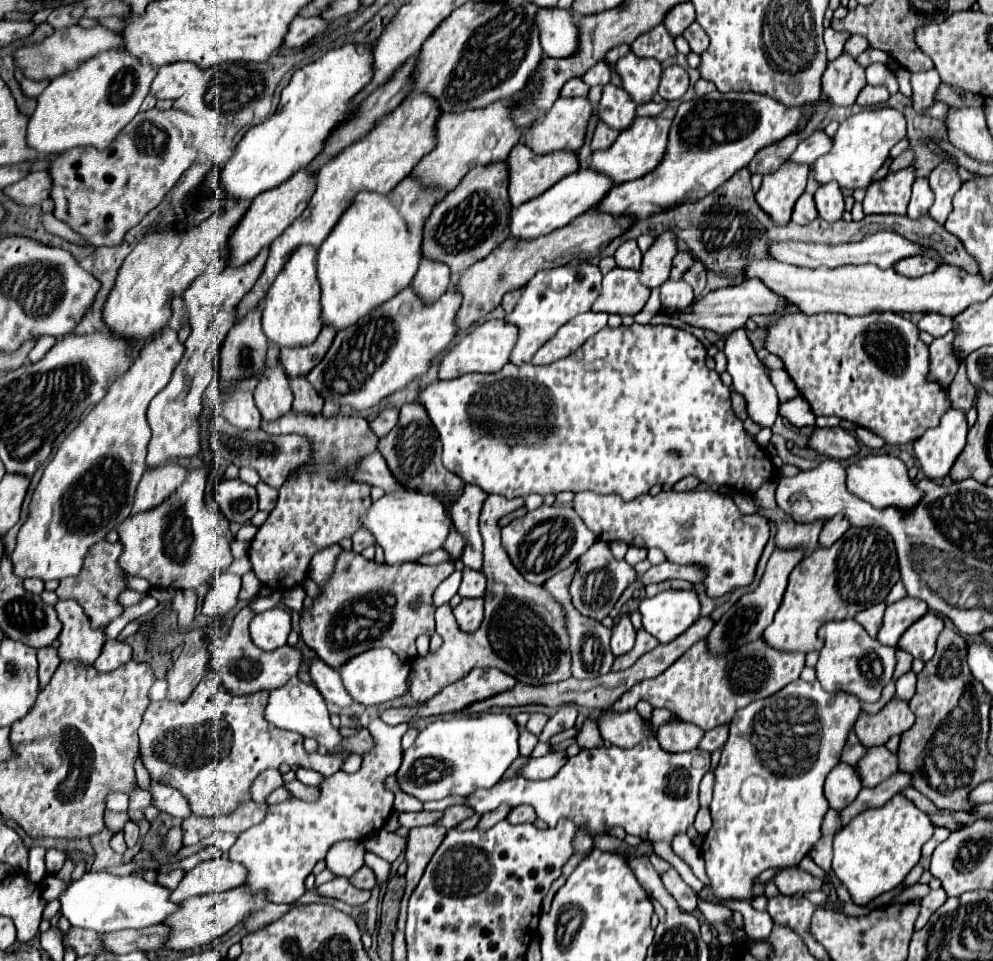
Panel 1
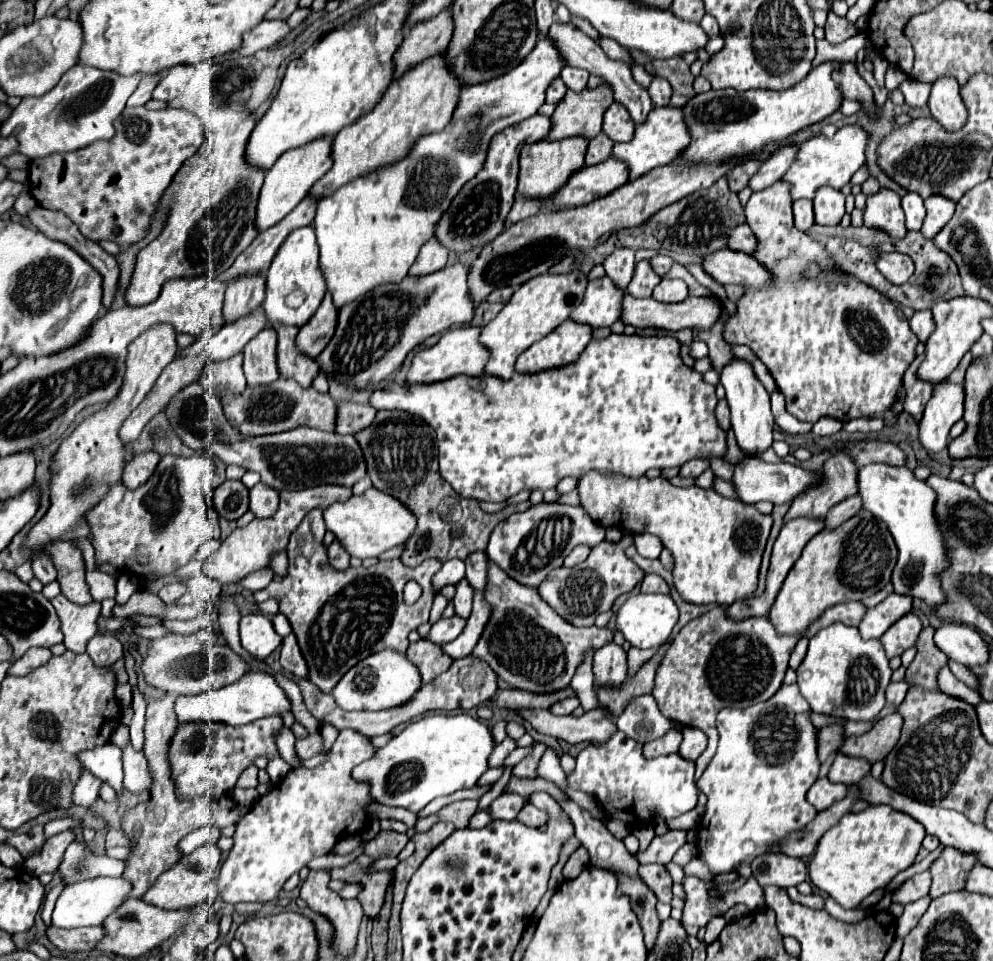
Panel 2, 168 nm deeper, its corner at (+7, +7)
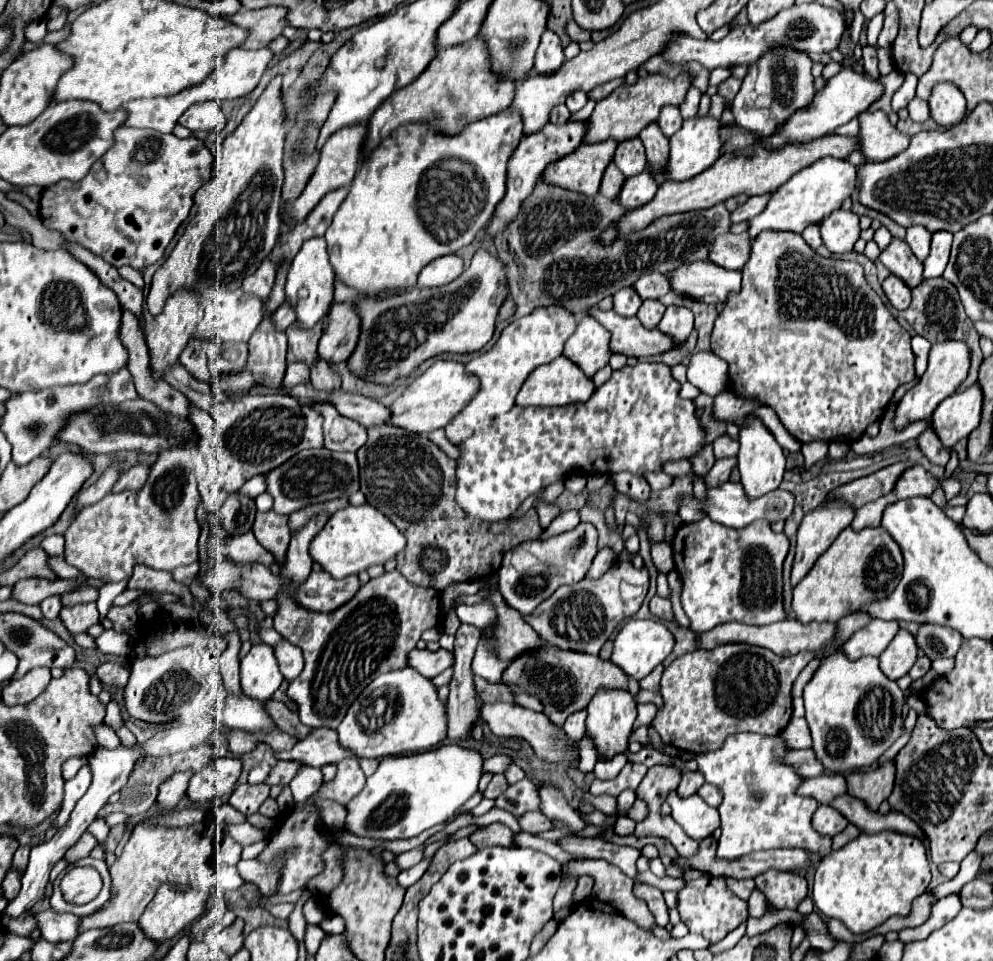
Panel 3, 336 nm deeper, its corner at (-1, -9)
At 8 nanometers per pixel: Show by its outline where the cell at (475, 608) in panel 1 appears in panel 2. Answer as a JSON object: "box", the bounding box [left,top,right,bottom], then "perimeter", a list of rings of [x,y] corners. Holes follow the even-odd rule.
{"box":[425,616,465,646],"perimeter":[[[451,616],[447,620],[439,620],[431,626],[425,640],[431,644],[437,644],[437,646],[453,642],[459,636],[459,632],[463,632],[463,624],[465,624],[465,620],[457,618],[457,616]]]}

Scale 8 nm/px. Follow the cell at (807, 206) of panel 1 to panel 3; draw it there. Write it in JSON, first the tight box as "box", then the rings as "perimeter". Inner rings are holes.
{"box":[801,224,823,250],"perimeter":[[[819,224],[807,226],[801,236],[803,236],[803,240],[805,240],[813,250],[817,250],[817,248],[823,244],[823,242],[821,242],[821,234],[819,234]]]}

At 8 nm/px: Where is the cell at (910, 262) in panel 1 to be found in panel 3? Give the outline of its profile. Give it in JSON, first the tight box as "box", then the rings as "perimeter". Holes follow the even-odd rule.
{"box":[883,276,911,310],"perimeter":[[[887,276],[883,282],[883,290],[897,310],[905,310],[911,304],[911,288],[907,288],[907,284],[903,284],[897,276]]]}

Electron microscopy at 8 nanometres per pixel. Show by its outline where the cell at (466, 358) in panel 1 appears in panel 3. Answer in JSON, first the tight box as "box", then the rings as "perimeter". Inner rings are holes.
{"box":[391,360,479,434],"perimeter":[[[437,360],[419,378],[415,378],[409,384],[409,388],[391,404],[393,412],[391,424],[405,428],[409,432],[429,434],[437,428],[447,426],[447,422],[467,406],[467,400],[471,400],[471,396],[475,396],[477,390],[479,390],[479,380],[475,380],[475,376],[467,376],[463,362]]]}

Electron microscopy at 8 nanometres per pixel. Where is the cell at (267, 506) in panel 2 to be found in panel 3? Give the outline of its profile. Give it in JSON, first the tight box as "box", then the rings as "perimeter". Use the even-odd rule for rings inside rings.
{"box":[253,510,291,564],"perimeter":[[[275,510],[257,512],[253,534],[261,542],[261,546],[275,556],[277,564],[281,564],[291,540],[291,534],[287,528],[287,516],[281,516]]]}

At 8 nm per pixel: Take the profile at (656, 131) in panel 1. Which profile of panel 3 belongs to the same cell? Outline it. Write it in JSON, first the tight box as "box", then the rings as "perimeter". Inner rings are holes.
{"box":[653,116,721,184],"perimeter":[[[703,116],[703,118],[691,118],[691,120],[683,120],[683,126],[679,132],[675,132],[675,136],[669,138],[669,160],[667,160],[667,172],[663,172],[663,176],[653,176],[659,184],[665,180],[689,180],[697,174],[701,174],[705,168],[709,168],[717,158],[719,158],[719,150],[721,150],[721,142],[719,142],[719,120],[711,118],[711,116]]]}

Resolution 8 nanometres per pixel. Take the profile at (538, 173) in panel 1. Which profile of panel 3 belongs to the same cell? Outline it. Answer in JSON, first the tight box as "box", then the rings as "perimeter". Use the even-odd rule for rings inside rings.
{"box":[543,140,615,196],"perimeter":[[[615,140],[599,144],[581,144],[575,152],[551,162],[543,172],[545,184],[557,184],[561,188],[595,196],[599,190],[601,176],[615,154]]]}

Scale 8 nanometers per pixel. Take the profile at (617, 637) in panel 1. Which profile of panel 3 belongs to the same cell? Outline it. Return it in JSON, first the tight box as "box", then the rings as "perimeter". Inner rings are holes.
{"box":[587,688,637,758],"perimeter":[[[599,688],[599,692],[591,698],[591,704],[587,706],[587,730],[595,740],[597,752],[605,754],[607,758],[623,752],[627,748],[627,738],[631,734],[637,710],[635,710],[635,700],[629,690],[611,690],[611,688]]]}

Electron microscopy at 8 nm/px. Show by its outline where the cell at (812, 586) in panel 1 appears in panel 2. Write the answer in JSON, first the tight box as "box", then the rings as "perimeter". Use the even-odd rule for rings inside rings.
{"box":[769,510,895,636],"perimeter":[[[861,510],[841,526],[819,532],[803,548],[801,558],[787,574],[775,604],[769,610],[769,620],[779,634],[801,636],[801,632],[805,632],[809,624],[813,624],[829,606],[873,596],[889,584],[895,560],[895,542],[883,520],[871,516],[867,510]]]}

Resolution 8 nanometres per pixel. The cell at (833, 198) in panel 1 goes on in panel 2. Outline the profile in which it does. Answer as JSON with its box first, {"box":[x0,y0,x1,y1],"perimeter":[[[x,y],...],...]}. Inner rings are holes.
{"box":[813,186,845,226],"perimeter":[[[831,186],[819,188],[813,204],[815,204],[815,224],[837,226],[845,216],[845,194]]]}

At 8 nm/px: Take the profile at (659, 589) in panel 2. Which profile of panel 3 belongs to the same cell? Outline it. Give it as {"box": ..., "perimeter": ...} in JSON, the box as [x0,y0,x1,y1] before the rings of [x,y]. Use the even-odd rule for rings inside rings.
{"box":[649,594,675,620],"perimeter":[[[655,594],[649,602],[649,608],[653,612],[653,616],[657,616],[659,620],[675,620],[673,610],[671,610],[671,602],[667,598],[661,598],[659,594]]]}

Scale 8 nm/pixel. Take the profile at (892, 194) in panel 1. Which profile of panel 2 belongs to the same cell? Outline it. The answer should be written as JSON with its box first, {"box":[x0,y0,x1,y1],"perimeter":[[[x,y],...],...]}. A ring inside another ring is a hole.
{"box":[865,190,907,238],"perimeter":[[[879,190],[879,194],[867,196],[865,224],[867,228],[881,230],[891,238],[905,238],[907,228],[899,196],[891,190]]]}

